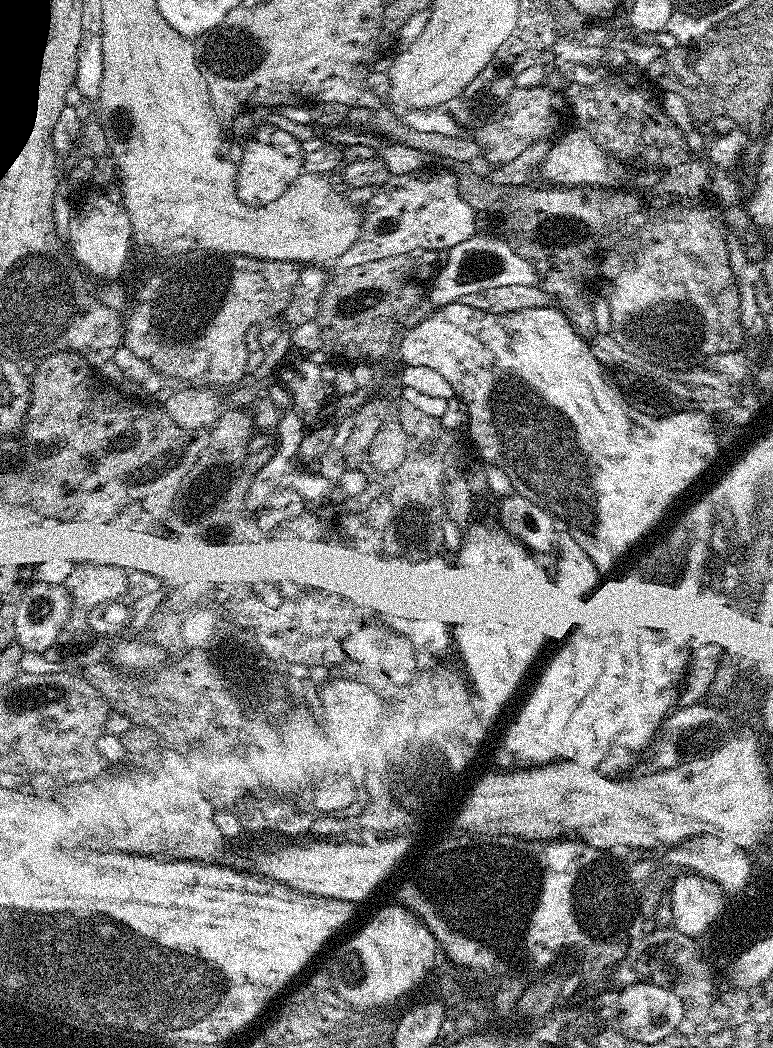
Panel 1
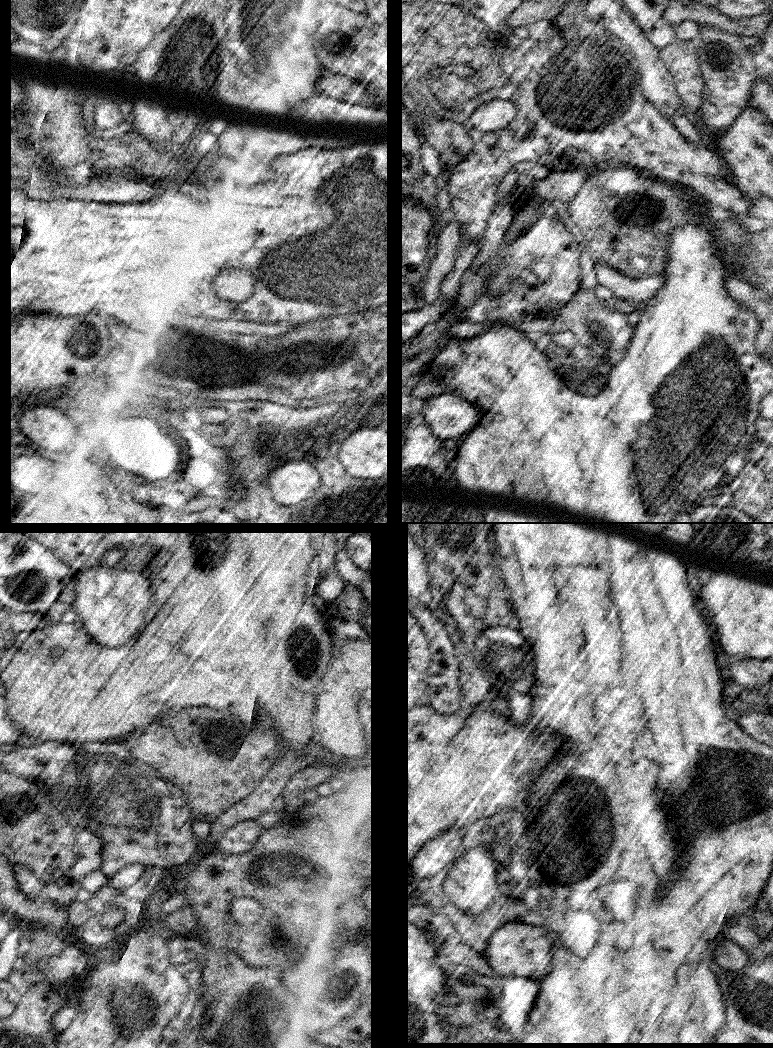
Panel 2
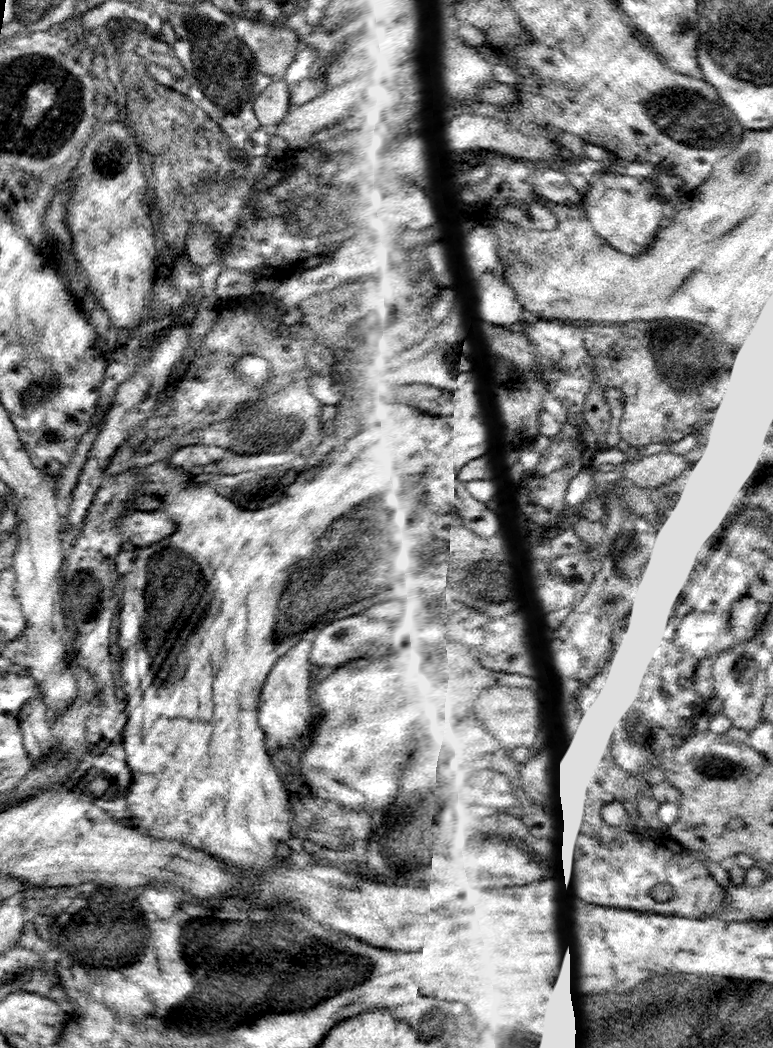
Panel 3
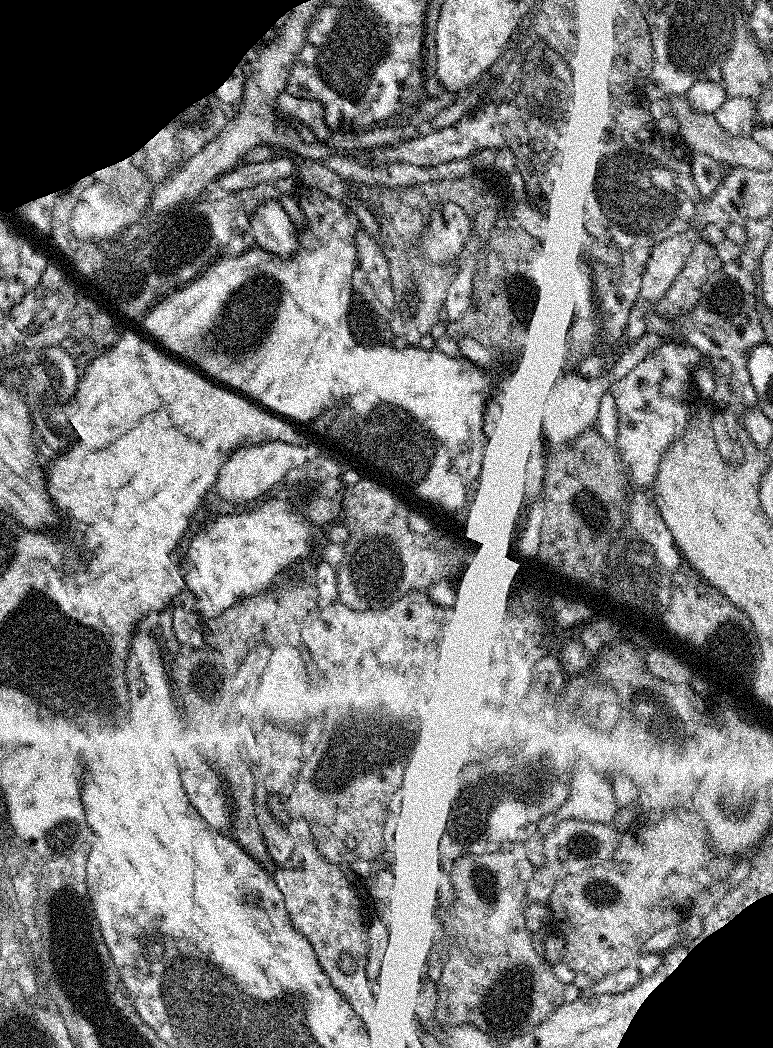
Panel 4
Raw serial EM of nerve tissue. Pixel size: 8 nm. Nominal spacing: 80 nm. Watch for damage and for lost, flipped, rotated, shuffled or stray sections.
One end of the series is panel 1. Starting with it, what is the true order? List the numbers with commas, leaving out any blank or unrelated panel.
1, 3, 4, 2

